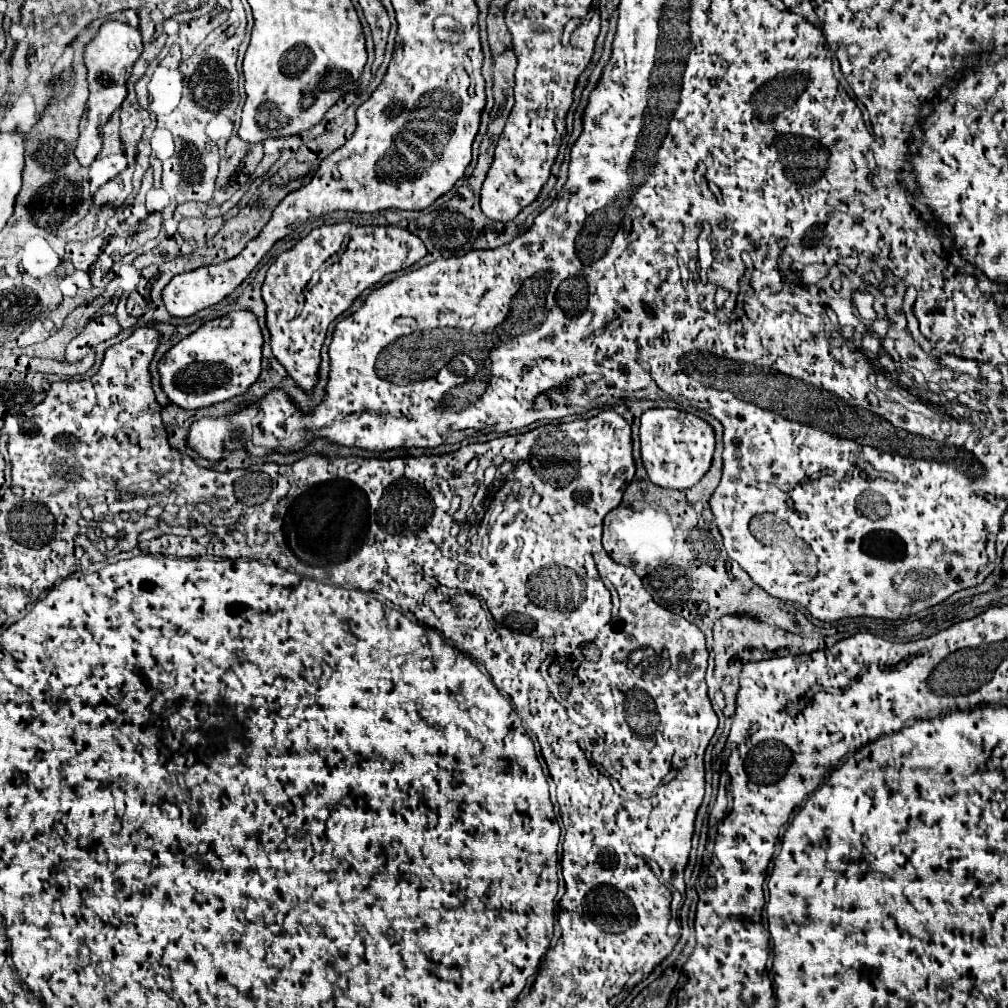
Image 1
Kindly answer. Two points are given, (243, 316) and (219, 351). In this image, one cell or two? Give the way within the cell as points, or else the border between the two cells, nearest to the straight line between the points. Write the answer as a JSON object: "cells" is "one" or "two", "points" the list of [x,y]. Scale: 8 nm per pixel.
{"cells":"one","points":[[225,336],[219,344]]}

